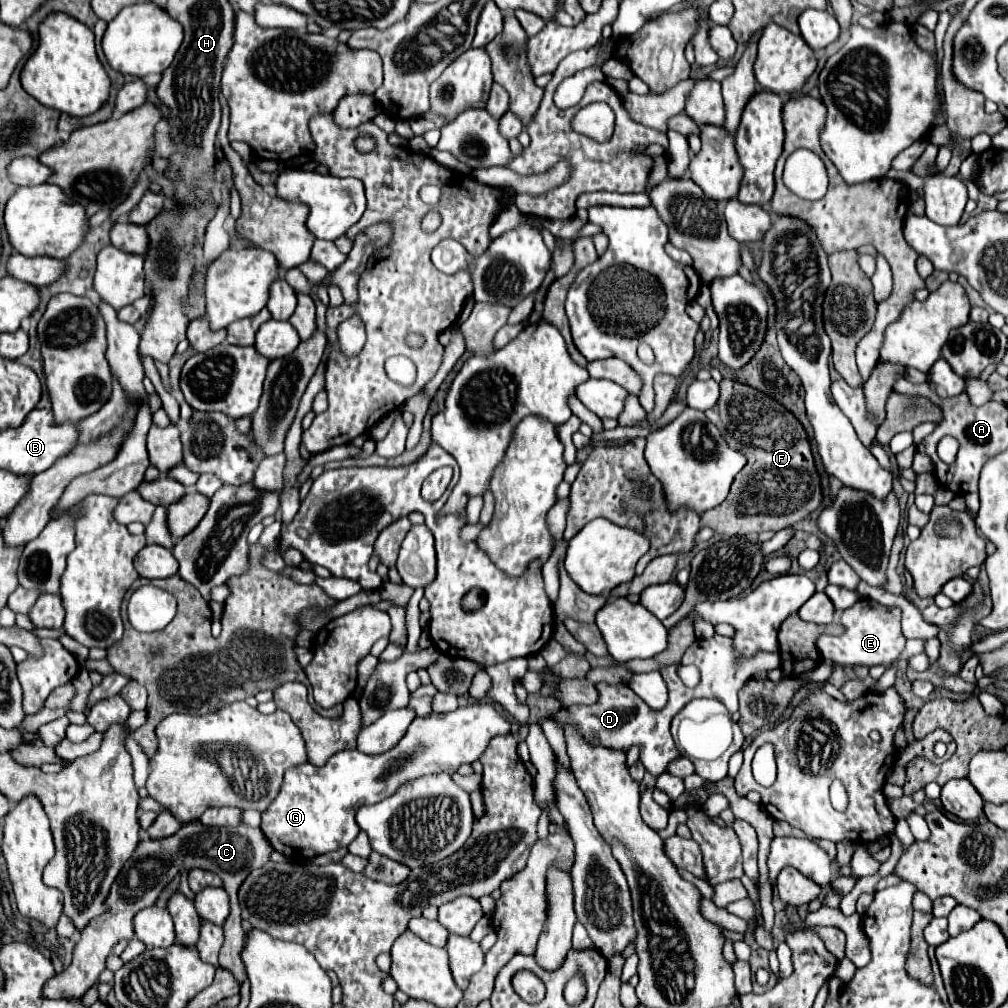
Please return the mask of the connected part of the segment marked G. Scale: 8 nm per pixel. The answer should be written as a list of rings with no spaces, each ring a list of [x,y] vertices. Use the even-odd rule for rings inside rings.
[[[491,704],[459,706],[447,714],[417,716],[399,744],[387,754],[369,756],[359,750],[347,750],[335,754],[323,768],[309,762],[299,764],[287,770],[279,796],[261,814],[261,830],[273,850],[287,858],[315,858],[349,846],[361,830],[355,822],[355,812],[361,806],[389,798],[411,778],[435,772],[453,774],[461,764],[473,764],[481,758],[489,740],[507,734],[509,728],[509,718]]]

